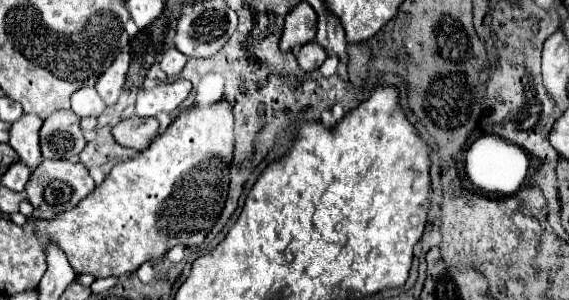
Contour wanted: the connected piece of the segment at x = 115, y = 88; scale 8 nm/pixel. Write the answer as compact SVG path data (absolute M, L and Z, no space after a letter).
M123 51L123 53L119 53L119 57L115 57L111 67L99 77L95 87L107 105L113 105L117 101L117 97L121 95L127 69L129 69L129 53Z

